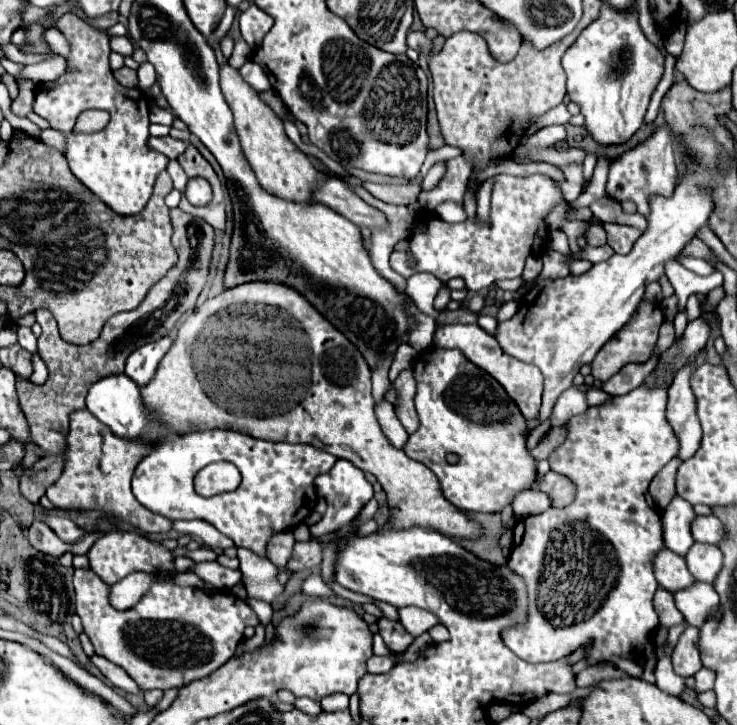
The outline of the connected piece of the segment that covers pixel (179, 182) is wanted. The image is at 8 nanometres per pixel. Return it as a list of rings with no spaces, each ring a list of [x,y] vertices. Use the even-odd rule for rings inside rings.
[[[172,160],[170,164],[168,164],[168,174],[170,174],[170,178],[172,178],[172,182],[174,182],[174,188],[176,190],[184,190],[186,188],[186,182],[188,182],[188,176],[186,176],[186,172],[180,168],[180,164],[176,162],[176,160]]]

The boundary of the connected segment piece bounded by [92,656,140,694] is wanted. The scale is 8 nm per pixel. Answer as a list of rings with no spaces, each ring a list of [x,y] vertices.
[[[92,656],[92,664],[104,674],[104,678],[112,684],[112,686],[116,686],[116,688],[120,688],[120,690],[124,690],[124,692],[130,692],[130,694],[136,694],[140,688],[136,686],[136,682],[120,668],[120,666],[116,666],[116,664],[112,664],[110,660],[106,660],[106,658],[102,658],[102,656]]]

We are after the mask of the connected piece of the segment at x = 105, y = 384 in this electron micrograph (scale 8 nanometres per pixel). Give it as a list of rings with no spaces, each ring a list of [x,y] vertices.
[[[112,374],[112,376],[104,376],[98,382],[94,382],[88,390],[88,396],[86,396],[86,408],[100,422],[110,426],[116,436],[136,438],[142,432],[146,432],[148,426],[150,426],[150,416],[148,416],[148,410],[142,404],[140,388],[126,374]]]

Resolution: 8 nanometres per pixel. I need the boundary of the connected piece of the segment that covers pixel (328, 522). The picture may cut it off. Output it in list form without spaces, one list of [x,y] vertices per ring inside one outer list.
[[[338,460],[334,464],[334,468],[328,472],[328,476],[316,478],[316,494],[328,502],[328,508],[326,508],[322,520],[318,524],[310,526],[308,530],[310,530],[311,536],[324,536],[324,534],[334,532],[342,524],[352,522],[360,514],[360,508],[364,508],[364,504],[372,498],[372,486],[364,478],[362,470],[352,466],[348,460]]]

